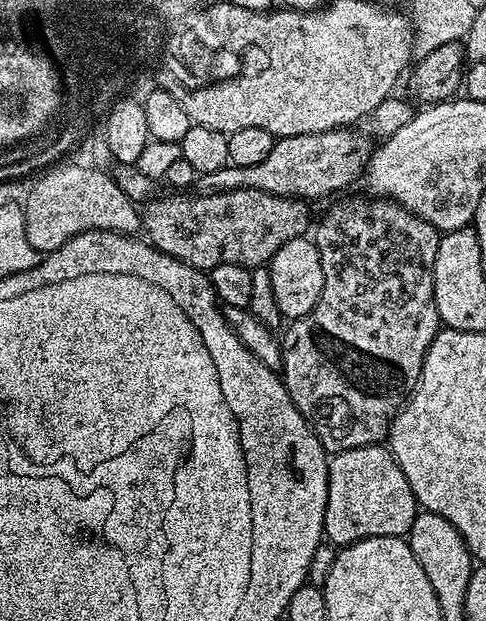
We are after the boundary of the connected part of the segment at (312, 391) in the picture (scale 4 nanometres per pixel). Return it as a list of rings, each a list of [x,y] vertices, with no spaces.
[[[365,198],[346,199],[343,203],[336,204],[319,221],[318,232],[313,232],[312,238],[320,253],[320,265],[324,265],[324,289],[320,293],[320,301],[314,306],[314,311],[302,319],[293,320],[285,328],[286,336],[283,334],[280,339],[282,345],[281,378],[286,384],[296,409],[300,409],[300,413],[306,418],[327,453],[337,453],[357,447],[372,447],[381,444],[389,436],[390,422],[402,410],[403,403],[410,398],[414,388],[418,386],[424,357],[440,330],[440,320],[434,300],[434,266],[440,233],[428,221],[424,221],[416,213],[412,213],[407,207],[395,203],[392,199]]]

